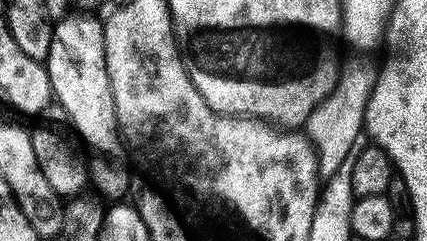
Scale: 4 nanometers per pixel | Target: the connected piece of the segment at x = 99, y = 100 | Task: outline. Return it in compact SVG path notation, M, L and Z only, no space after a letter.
M76 19L64 28L59 28L58 37L53 38L52 48L46 60L48 79L52 83L55 102L68 114L72 127L97 151L108 159L96 159L90 163L90 183L108 201L120 201L128 191L128 171L120 156L122 134L116 122L114 97L110 77L106 73L104 52L104 29L101 20Z

